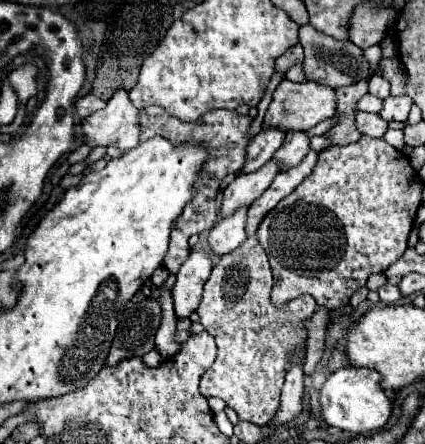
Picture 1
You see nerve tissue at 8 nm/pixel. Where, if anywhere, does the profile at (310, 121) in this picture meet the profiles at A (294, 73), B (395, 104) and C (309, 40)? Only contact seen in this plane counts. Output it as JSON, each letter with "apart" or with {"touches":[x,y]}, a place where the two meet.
{"A":{"touches":[294,81]},"B":"apart","C":{"touches":[323,81]}}

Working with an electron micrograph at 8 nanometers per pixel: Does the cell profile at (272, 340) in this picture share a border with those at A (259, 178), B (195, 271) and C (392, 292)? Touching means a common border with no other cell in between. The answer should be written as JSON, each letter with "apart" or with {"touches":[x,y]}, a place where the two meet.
{"A":{"touches":[265,190]},"B":{"touches":[203,288]},"C":"apart"}

